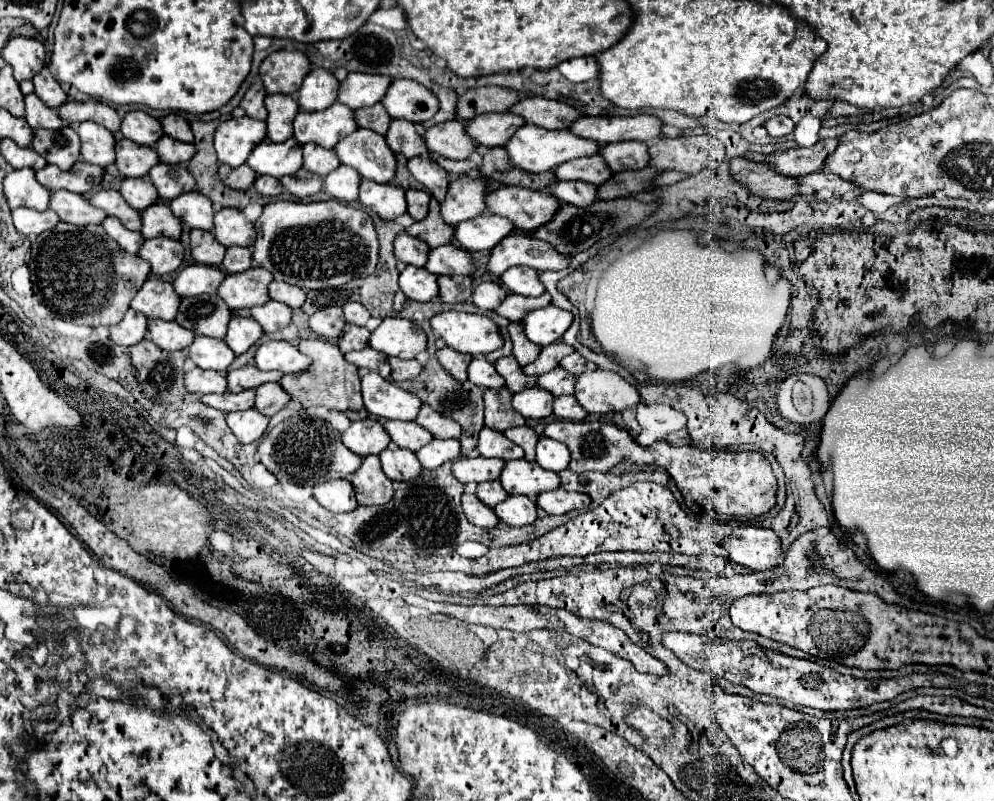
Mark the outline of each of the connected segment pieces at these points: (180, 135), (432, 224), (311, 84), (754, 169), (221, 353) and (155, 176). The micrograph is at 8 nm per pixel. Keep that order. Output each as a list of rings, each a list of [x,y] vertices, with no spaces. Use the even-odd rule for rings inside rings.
[[[167,114],[163,120],[161,120],[163,128],[165,128],[165,134],[175,138],[175,140],[181,140],[181,142],[193,142],[193,132],[191,132],[191,126],[185,118],[181,118],[179,114]]]
[[[431,198],[431,208],[429,208],[429,214],[427,218],[415,222],[413,226],[407,228],[407,232],[415,238],[421,238],[429,244],[429,248],[437,248],[437,246],[443,246],[443,244],[449,244],[455,236],[455,226],[447,224],[443,218],[441,218],[441,212],[439,212],[439,202],[435,198]]]
[[[315,68],[307,74],[301,90],[299,90],[299,106],[307,112],[317,112],[329,108],[337,100],[339,80],[333,76],[331,70]]]
[[[731,160],[731,174],[741,184],[747,184],[751,192],[771,198],[771,200],[789,200],[799,194],[799,180],[793,176],[783,176],[769,164],[743,160]]]
[[[197,336],[189,348],[189,358],[199,368],[223,372],[231,366],[231,362],[237,358],[237,354],[223,340],[209,338],[209,336]]]
[[[157,164],[151,168],[149,176],[163,200],[173,200],[183,192],[195,190],[195,178],[183,164]]]

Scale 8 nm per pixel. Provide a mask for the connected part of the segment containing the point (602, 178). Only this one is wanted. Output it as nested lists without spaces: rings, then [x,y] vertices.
[[[587,156],[587,158],[575,158],[569,162],[563,162],[559,168],[555,168],[557,180],[585,180],[595,186],[605,184],[611,178],[611,168],[603,160],[603,156]]]

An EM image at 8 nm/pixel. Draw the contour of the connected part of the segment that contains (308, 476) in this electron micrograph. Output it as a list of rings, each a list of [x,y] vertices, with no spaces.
[[[293,414],[279,422],[271,432],[267,432],[259,442],[261,464],[277,476],[279,482],[291,482],[297,486],[315,486],[331,478],[351,480],[361,466],[361,456],[349,452],[343,446],[341,436],[327,420]]]

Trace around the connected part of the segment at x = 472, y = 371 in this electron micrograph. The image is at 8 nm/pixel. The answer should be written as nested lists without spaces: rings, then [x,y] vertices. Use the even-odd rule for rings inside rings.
[[[475,356],[469,364],[469,382],[481,388],[501,388],[505,386],[503,376],[497,374],[495,366],[487,362],[483,356]]]

